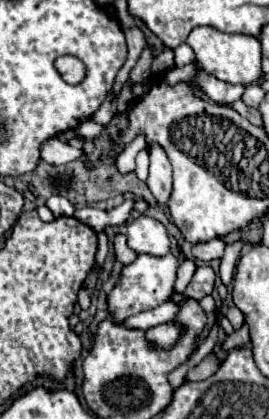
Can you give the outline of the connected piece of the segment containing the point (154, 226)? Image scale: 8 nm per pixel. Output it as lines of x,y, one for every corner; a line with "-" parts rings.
141,215
127,225
127,245
135,253
163,257
169,253
167,229
159,221
151,219
147,215

